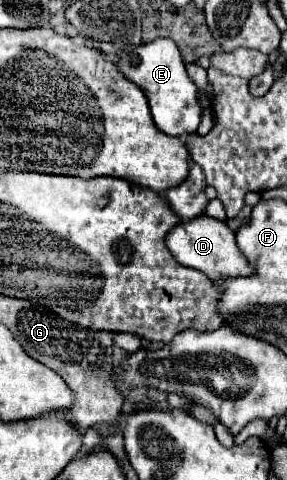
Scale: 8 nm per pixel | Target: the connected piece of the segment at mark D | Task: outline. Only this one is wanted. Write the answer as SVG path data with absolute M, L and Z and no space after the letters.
M196 217L178 223L166 235L166 247L178 261L182 261L182 265L206 273L214 285L218 285L224 279L254 275L252 265L246 261L246 257L236 245L236 233L224 221L218 221L214 217Z

